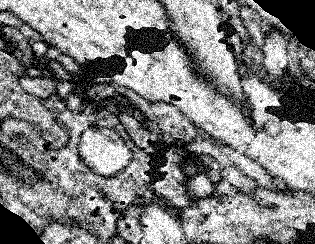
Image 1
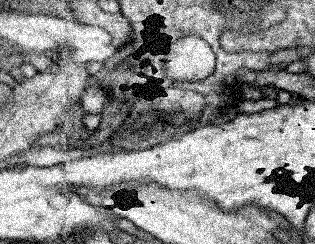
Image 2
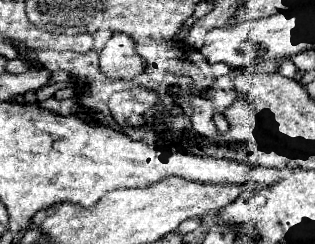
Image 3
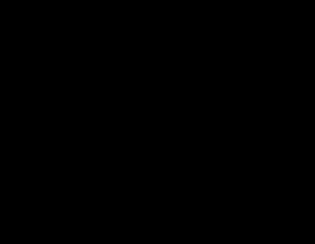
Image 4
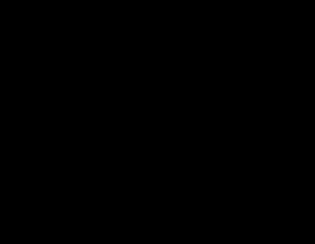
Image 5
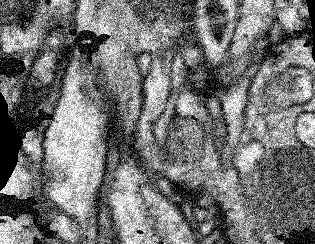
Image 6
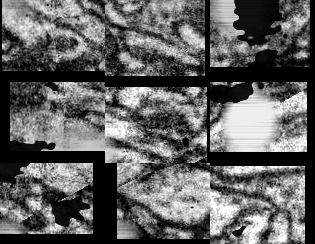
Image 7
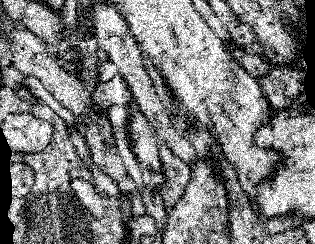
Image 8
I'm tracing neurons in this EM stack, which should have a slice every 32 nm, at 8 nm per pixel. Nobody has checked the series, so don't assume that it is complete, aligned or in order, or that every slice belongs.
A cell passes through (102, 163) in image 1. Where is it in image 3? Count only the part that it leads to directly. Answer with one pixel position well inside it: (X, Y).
(117, 59)

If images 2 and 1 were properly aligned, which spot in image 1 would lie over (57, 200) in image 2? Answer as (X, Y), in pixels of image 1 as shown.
(274, 131)

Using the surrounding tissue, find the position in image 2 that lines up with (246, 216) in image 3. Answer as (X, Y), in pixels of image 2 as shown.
(68, 216)

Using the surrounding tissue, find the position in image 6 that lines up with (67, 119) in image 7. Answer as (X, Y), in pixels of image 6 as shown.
(139, 35)

